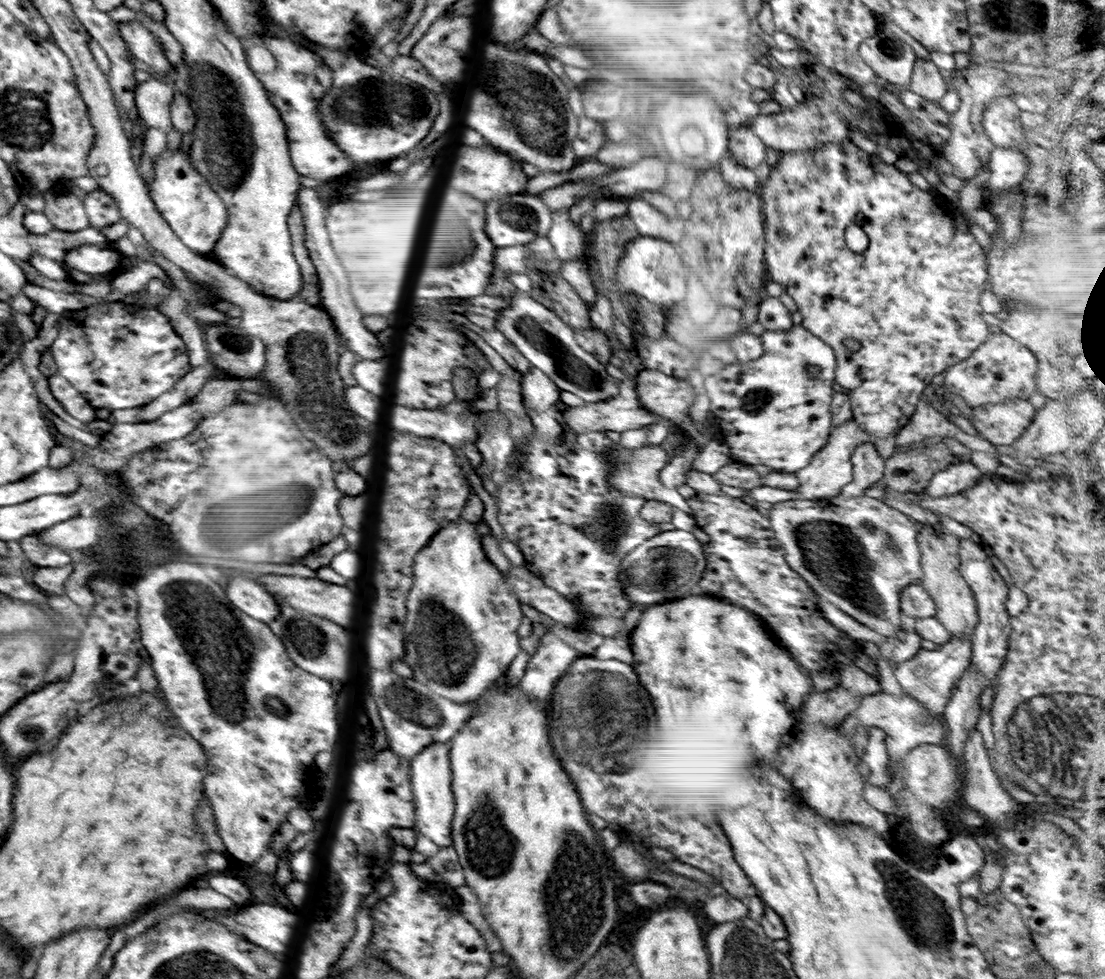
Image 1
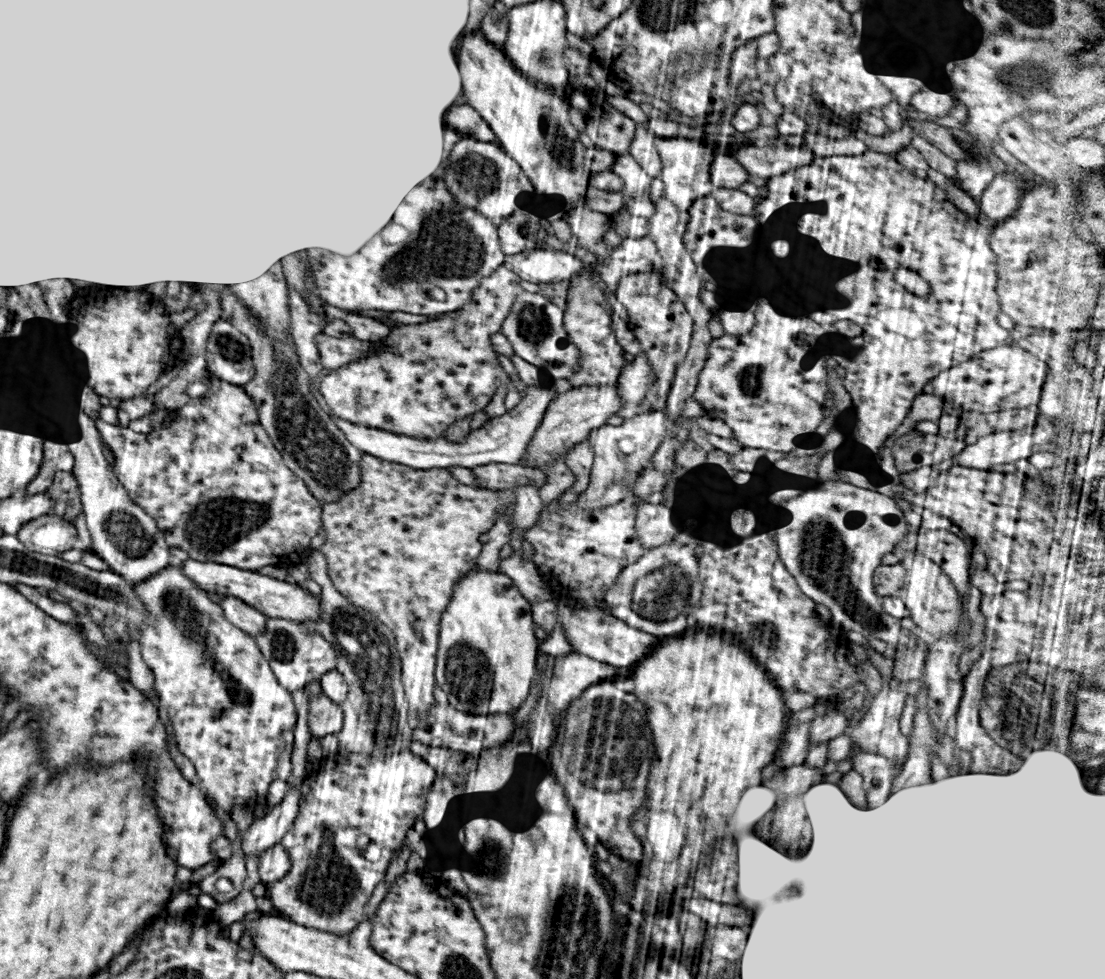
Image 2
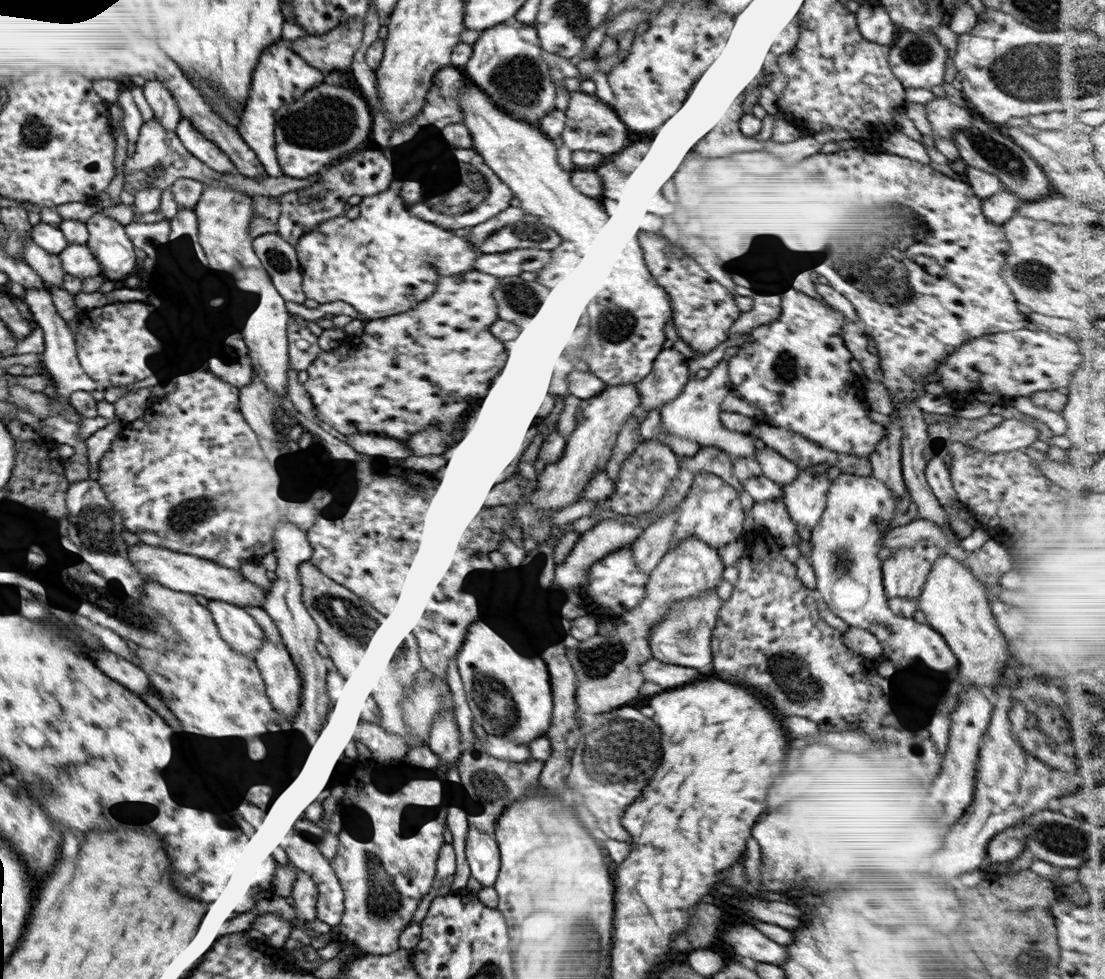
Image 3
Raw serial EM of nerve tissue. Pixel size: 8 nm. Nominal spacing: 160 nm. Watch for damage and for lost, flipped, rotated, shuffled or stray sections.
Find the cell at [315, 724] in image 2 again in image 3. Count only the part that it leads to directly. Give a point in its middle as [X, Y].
[383, 746]

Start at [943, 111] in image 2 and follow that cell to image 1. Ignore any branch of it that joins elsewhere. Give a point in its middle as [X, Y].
[929, 84]

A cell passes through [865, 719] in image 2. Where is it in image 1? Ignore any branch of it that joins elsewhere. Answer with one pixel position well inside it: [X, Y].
[927, 680]

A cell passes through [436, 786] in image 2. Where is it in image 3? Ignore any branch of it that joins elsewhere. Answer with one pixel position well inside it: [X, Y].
[483, 852]

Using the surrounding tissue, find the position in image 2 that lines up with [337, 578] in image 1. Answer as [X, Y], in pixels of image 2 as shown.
[309, 582]

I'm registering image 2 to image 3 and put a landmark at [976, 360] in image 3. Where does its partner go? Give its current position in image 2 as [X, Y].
[950, 378]

